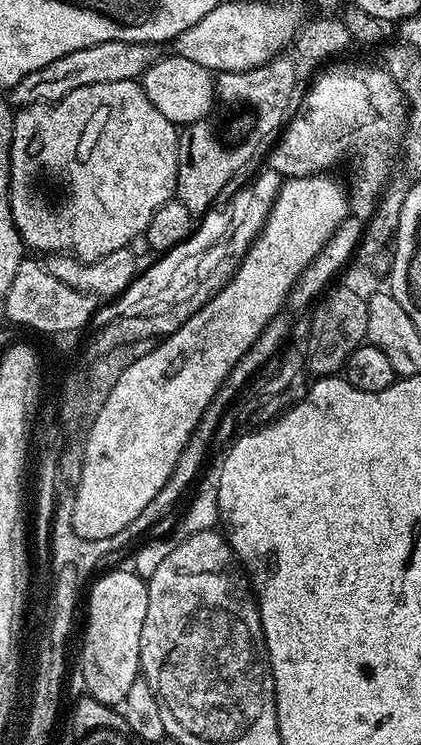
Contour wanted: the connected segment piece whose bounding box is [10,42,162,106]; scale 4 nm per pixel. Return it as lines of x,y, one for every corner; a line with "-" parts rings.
98,42
94,46
86,46
82,50
66,54
50,62
50,66
42,66
42,70
34,70
34,74
26,74
22,82
10,89
10,100
16,106
50,104
70,94
70,90
78,90
78,86
94,86
98,82
140,80
144,72
150,70
150,66
161,59
161,56
162,48
158,44

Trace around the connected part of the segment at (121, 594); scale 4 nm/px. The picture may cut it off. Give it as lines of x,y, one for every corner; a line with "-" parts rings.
132,570
127,572
108,572
92,588
88,596
88,629
84,632
84,649
80,652
80,672
84,675
87,695
98,702
119,706
124,703
130,686
141,675
140,639
142,638
142,622
146,618
146,602
148,586
143,579

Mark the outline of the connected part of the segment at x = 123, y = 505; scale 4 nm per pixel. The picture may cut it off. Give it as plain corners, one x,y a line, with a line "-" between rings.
300,177
298,179
285,179
283,181
283,186
277,195
277,200
274,202
274,206
268,216
268,221
265,223
263,230
260,231
260,235
253,241
247,255
235,269
234,272
237,272
233,274
232,281
217,296
209,295
207,297
209,300
204,305
201,303
191,313
193,316
189,320
187,317
176,332
172,332
171,335
165,337
160,343
157,343
150,354
138,358
133,364
124,364
116,379
111,381
112,389
109,390
108,397
102,403
102,408
98,411
97,417
94,418
93,424
89,426
83,443
83,463
78,468
78,471
80,471
80,481
75,481
74,495
71,497
71,518
73,520
74,531
86,539
106,539
109,541
113,539
118,531
130,525
130,522
134,521
134,518
137,518
138,514
142,514
142,510
149,505
150,501
161,491
166,482
172,479
172,473
176,470
182,450
188,445
188,439
192,437
192,432
196,429
196,424
200,421
201,416
204,415
208,405
217,396
220,385
228,379
228,374
231,372
232,367
236,363
243,361
251,353
254,341
260,337
260,333
268,327
270,321
276,318
276,315
280,312
280,307
282,309
285,307
288,293
291,292
293,284
296,283
296,279
300,276
300,272
324,249
325,242
335,234
336,229
340,227
342,222
349,219
349,216
349,201
345,198
345,195
341,195
339,190
324,181
323,177

